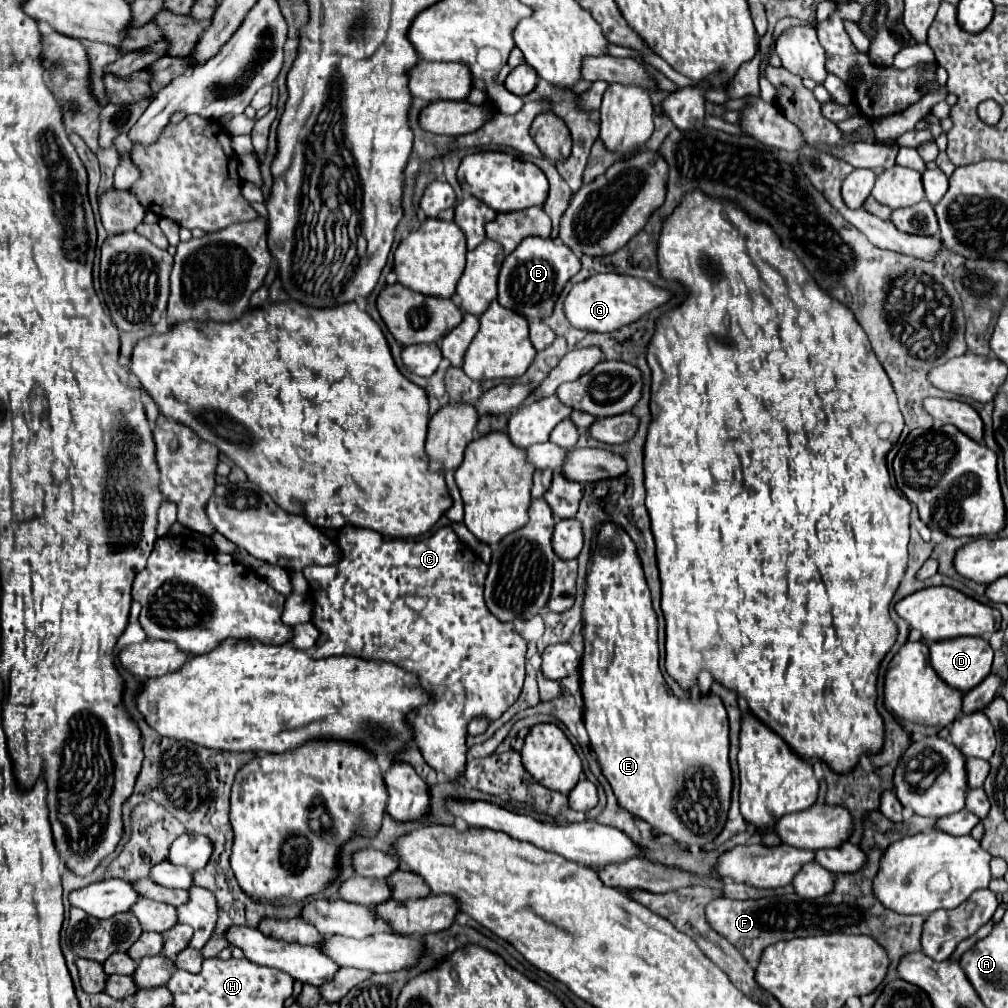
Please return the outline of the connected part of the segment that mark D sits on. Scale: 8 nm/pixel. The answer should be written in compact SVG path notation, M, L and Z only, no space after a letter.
M960 636L954 640L940 640L930 644L930 664L948 686L966 694L990 674L992 648L984 638L978 638L978 636Z

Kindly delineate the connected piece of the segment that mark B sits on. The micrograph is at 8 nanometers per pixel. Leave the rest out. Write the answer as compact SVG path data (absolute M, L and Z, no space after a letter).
M528 236L518 248L504 258L504 264L498 274L498 302L510 310L516 310L522 316L540 320L552 314L554 302L564 288L564 284L580 270L580 260L576 254L550 238Z

